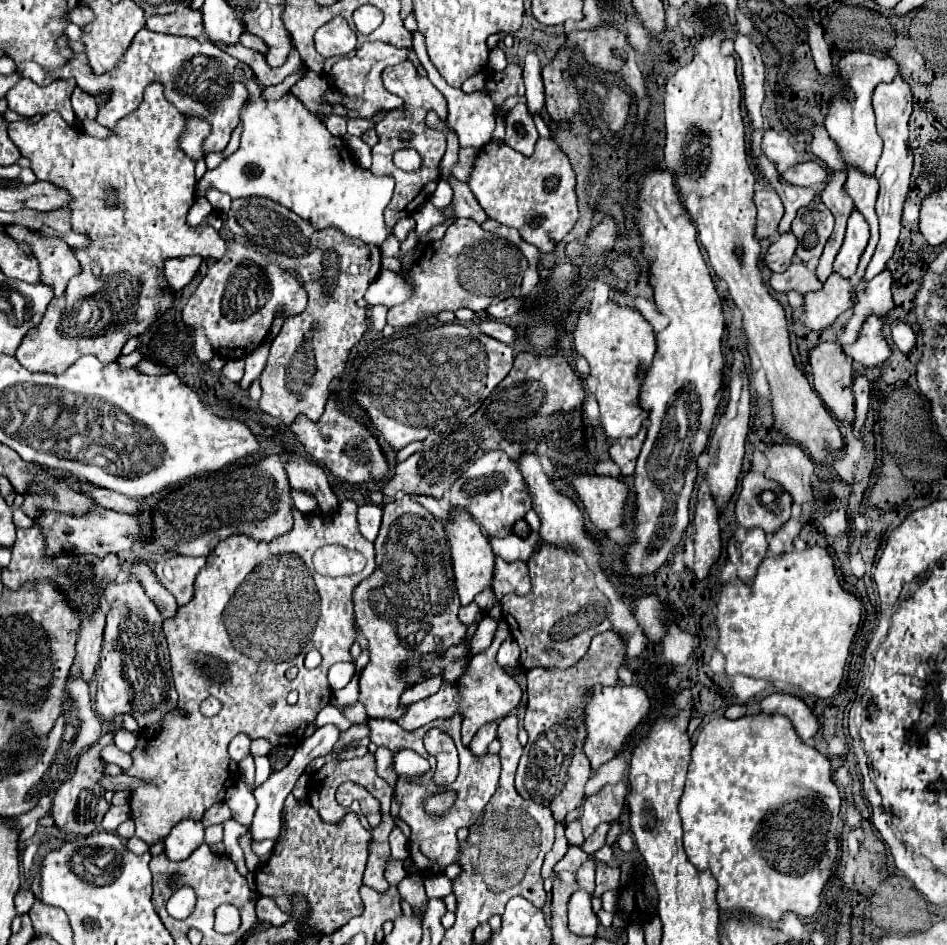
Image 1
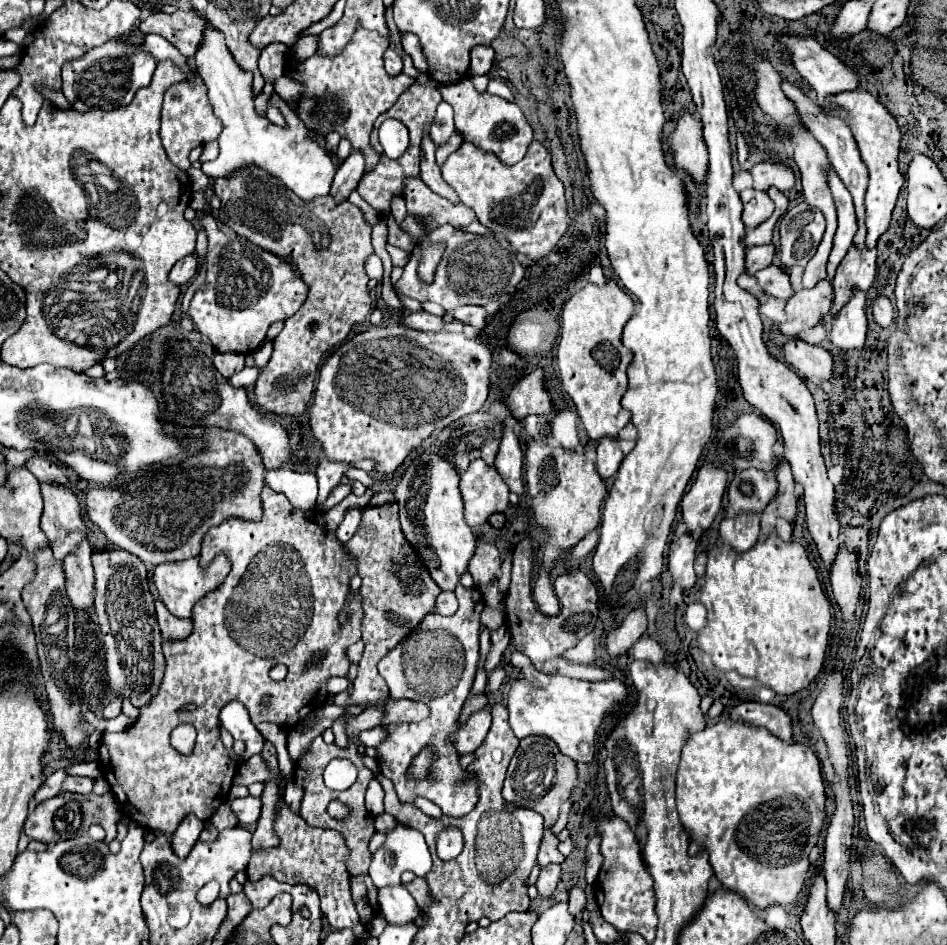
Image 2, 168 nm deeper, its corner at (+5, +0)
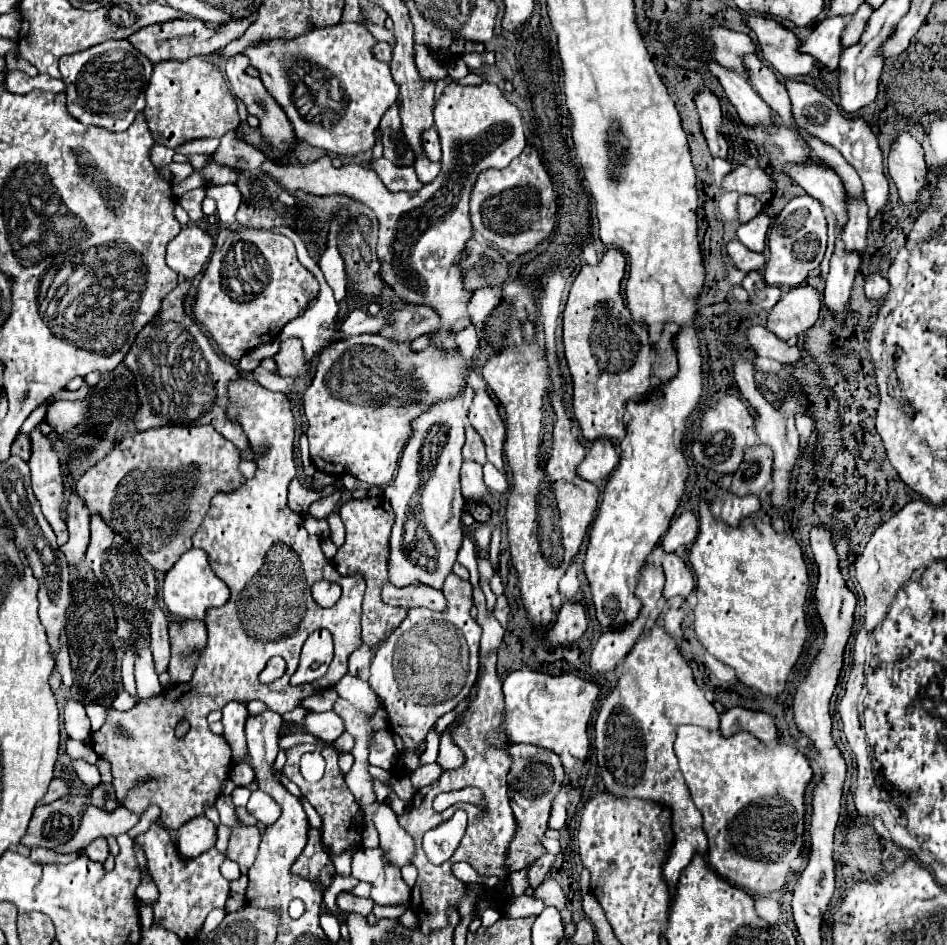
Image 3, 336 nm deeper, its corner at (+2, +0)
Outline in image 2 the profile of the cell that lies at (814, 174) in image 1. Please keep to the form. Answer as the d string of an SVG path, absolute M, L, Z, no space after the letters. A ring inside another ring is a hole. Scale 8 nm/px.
M782 162L756 164L750 170L750 174L754 178L754 188L758 188L758 190L768 190L770 186L776 186L778 190L786 192L786 190L794 188L794 184L796 184L796 174L794 174L792 166L782 164Z

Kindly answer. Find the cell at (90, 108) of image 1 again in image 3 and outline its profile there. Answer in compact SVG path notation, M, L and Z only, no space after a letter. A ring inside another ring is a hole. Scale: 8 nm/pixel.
M107 40L87 50L63 56L59 60L59 70L67 86L67 110L75 120L87 126L113 126L113 132L123 132L145 108L145 90L151 68L153 64L143 58L139 50L131 48L129 40Z

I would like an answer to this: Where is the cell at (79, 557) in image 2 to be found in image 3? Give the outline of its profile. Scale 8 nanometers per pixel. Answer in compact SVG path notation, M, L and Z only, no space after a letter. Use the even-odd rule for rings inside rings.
M73 490L67 502L67 526L69 526L69 540L61 546L61 552L67 556L69 564L79 564L83 560L87 544L89 544L89 516L91 512L83 504L83 500Z

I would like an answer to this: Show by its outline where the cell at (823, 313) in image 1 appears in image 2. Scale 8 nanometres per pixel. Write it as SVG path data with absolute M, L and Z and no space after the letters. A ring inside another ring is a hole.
M820 280L810 290L798 290L788 302L786 302L786 322L780 326L782 334L786 336L798 336L804 328L812 328L820 324L820 320L830 312L832 308L832 296L834 288L828 280Z

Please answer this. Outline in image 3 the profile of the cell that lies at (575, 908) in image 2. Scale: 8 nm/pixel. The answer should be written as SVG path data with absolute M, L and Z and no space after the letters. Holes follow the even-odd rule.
M547 878L541 886L537 886L535 892L533 892L533 896L539 898L539 900L543 900L545 906L555 906L557 910L565 908L565 894L563 894L561 886L553 878Z

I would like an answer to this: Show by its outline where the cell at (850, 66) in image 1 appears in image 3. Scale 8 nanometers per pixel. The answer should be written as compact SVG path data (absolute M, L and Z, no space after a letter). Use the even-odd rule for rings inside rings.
M745 16L743 22L747 22L747 26L755 32L761 58L771 64L781 76L795 78L813 70L815 60L811 60L807 54L797 52L799 38L795 34L763 16Z

